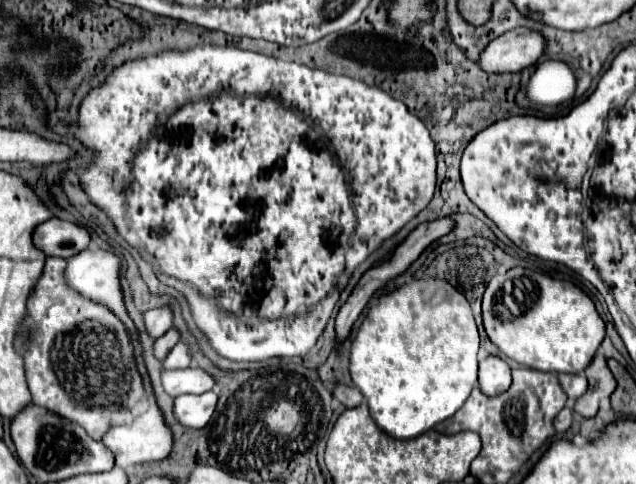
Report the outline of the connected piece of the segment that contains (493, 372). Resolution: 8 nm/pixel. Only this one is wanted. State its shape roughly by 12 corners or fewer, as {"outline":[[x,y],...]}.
{"outline":[[495,356],[479,362],[479,390],[497,396],[511,386],[509,366]]}

